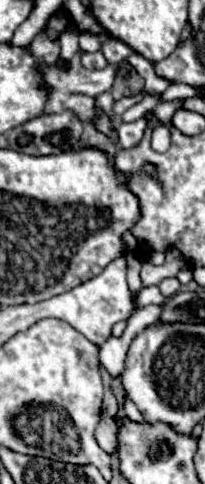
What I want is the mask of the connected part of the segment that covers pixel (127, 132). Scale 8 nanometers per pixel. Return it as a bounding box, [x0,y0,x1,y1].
[117,119,145,149]

